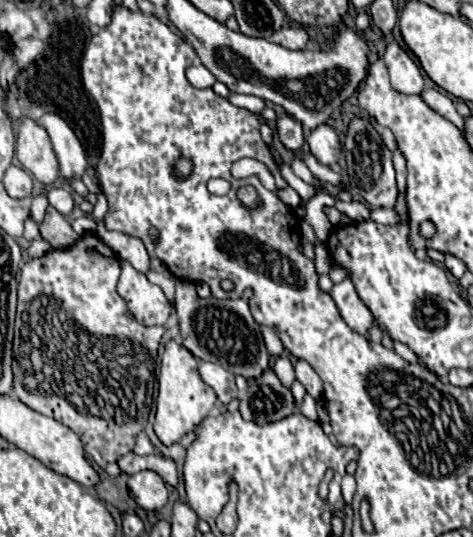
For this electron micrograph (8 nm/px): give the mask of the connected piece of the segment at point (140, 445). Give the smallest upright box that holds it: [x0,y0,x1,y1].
[133,432,155,456]

